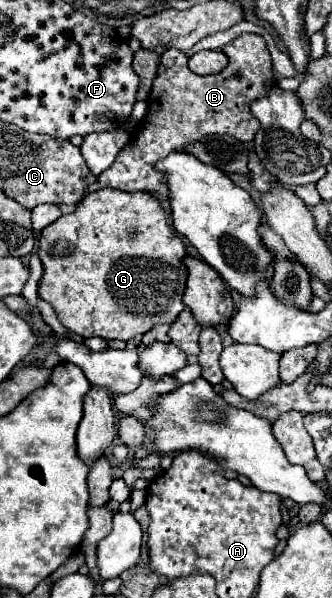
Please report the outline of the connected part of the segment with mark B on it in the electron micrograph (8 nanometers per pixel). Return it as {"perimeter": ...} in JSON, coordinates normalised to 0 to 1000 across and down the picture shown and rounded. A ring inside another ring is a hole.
{"perimeter":[[[726,57],[720,64],[708,64],[702,70],[690,70],[672,87],[690,94],[690,107],[648,127],[599,127],[584,124],[566,114],[563,90],[545,84],[509,84],[485,94],[479,114],[473,114],[473,130],[461,137],[455,147],[455,161],[449,161],[449,191],[419,204],[419,217],[401,221],[401,231],[389,234],[389,241],[407,244],[377,244],[355,256],[346,271],[310,288],[310,314],[352,314],[370,321],[473,321],[491,331],[509,331],[509,314],[503,314],[503,294],[491,288],[479,288],[467,281],[467,274],[479,268],[491,268],[497,261],[509,261],[515,254],[551,254],[557,244],[587,241],[593,234],[605,234],[623,224],[696,224],[726,237],[756,237],[762,227],[780,217],[780,201],[756,191],[750,174],[786,161],[804,161],[816,144],[828,140],[828,124],[822,124],[822,110],[816,110],[816,90],[798,77],[792,60],[780,57]]]}

